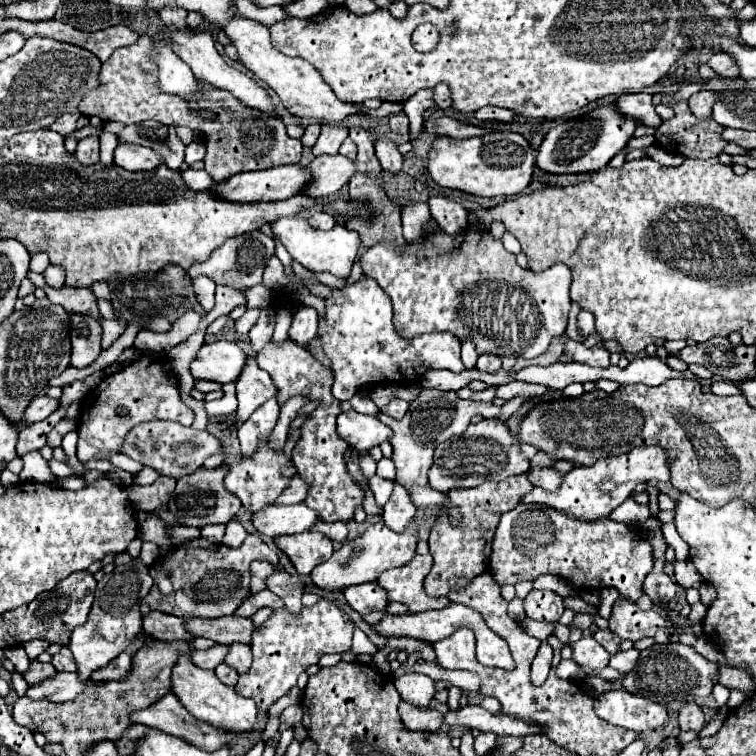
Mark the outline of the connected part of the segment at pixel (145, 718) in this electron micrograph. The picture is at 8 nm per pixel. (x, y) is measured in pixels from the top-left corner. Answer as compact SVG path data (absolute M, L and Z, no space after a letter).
M167 693L149 709L131 713L131 721L143 723L153 729L161 729L163 733L179 737L203 751L217 751L229 745L235 735L233 731L227 731L223 727L213 727L205 721L191 717L191 713L183 709L183 705L177 701L173 693Z

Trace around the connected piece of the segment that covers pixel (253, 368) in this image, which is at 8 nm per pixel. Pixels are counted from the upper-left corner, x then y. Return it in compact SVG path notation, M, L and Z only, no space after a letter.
M253 357L247 359L241 375L235 381L237 385L237 399L239 399L239 407L237 407L237 419L235 423L229 427L229 433L239 429L243 425L243 421L249 419L249 415L267 399L275 397L277 387L273 385L269 373L265 373L263 369L259 369L257 361Z

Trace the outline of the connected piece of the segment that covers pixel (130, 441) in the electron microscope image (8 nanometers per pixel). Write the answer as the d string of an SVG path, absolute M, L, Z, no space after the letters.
M149 421L135 425L123 439L121 453L131 457L133 461L143 463L145 467L157 469L161 475L169 475L173 479L181 479L185 475L191 475L203 465L203 459L223 451L223 445L217 437L213 437L207 431L197 431L193 427L185 427L173 421Z

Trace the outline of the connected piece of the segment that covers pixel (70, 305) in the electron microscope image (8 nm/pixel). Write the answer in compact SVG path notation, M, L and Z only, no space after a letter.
M29 273L29 279L33 281L35 287L41 287L53 303L59 303L61 307L67 307L69 313L89 315L89 317L93 317L101 323L101 315L99 315L99 309L97 309L97 297L93 295L93 291L89 287L85 287L85 289L71 289L71 287L53 289L45 283L43 275Z

